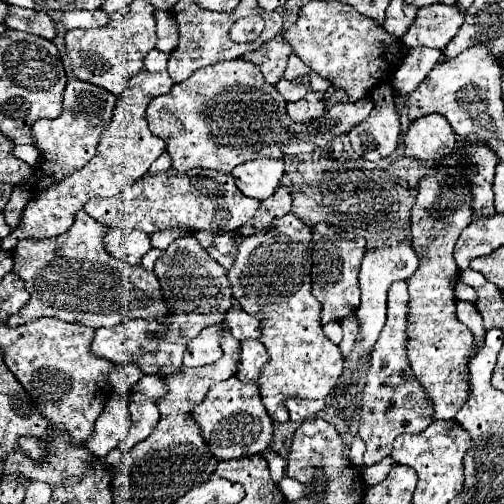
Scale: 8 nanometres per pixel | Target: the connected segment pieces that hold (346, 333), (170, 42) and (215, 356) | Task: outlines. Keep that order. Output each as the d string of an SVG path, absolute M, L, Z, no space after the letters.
M355 312L347 315L347 318L343 318L339 324L343 328L343 342L339 344L339 350L341 350L343 358L347 358L351 354L351 350L353 350L353 344L355 344L360 332L359 322Z
M155 10L155 22L157 22L157 50L159 52L171 52L177 46L179 30L173 14Z
M221 324L207 326L187 344L185 352L185 366L203 366L203 364L213 364L221 358L221 338L225 334L225 328Z

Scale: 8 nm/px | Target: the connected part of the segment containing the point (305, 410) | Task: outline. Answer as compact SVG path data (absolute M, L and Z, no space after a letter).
M287 400L285 402L289 414L291 414L291 420L293 422L305 422L309 418L313 418L319 410L325 408L325 400Z

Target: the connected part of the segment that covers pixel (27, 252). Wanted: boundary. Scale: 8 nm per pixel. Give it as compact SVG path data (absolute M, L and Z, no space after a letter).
M79 210L73 226L65 234L45 240L21 240L13 250L13 270L25 280L31 300L17 314L9 316L7 326L27 324L41 316L91 328L115 326L133 318L159 320L171 316L171 308L165 302L161 284L153 272L147 272L141 266L133 268L105 252L103 238L107 230L109 226Z

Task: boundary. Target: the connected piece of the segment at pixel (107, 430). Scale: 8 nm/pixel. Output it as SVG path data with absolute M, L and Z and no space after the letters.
M114 393L95 422L95 430L87 442L89 452L95 456L105 456L113 446L121 442L121 438L125 438L129 426L129 393Z

